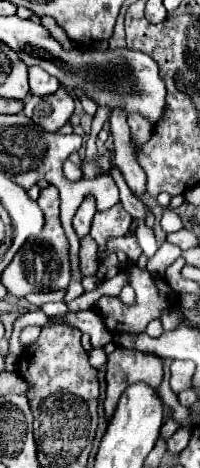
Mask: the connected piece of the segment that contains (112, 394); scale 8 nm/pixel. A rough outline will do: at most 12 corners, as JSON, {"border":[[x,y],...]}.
{"border":[[117,346],[109,354],[107,418],[129,384],[157,388],[159,356]]}

